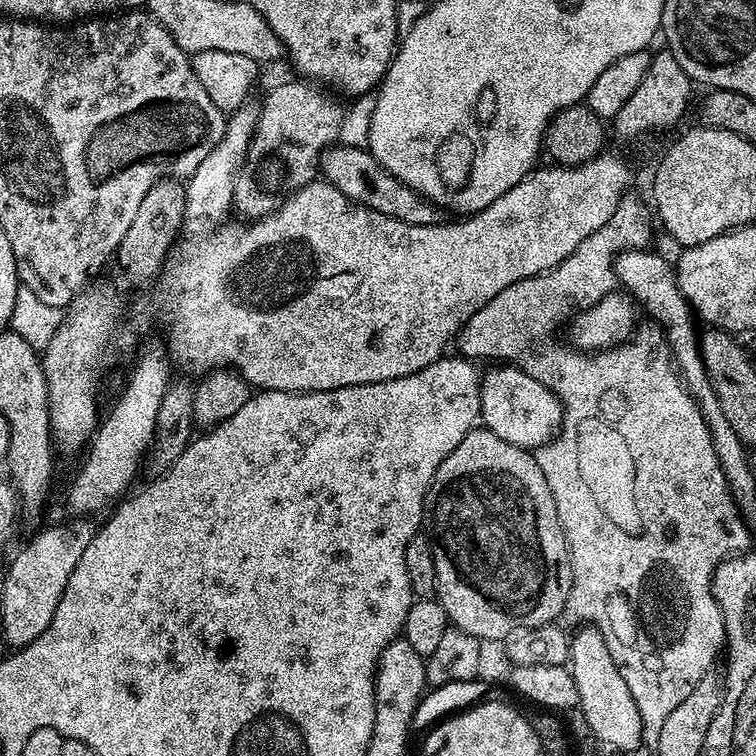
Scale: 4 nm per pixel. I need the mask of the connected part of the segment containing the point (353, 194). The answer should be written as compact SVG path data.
M339 142L320 153L319 171L327 183L333 184L346 198L366 206L378 214L398 218L398 222L410 222L410 226L430 226L445 223L446 216L440 207L431 204L422 194L406 186L394 174L386 170L367 148L351 148Z

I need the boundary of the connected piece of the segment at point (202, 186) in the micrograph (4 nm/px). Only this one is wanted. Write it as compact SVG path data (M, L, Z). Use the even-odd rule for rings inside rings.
M252 102L243 104L237 112L231 113L224 126L222 142L218 142L218 146L214 146L214 150L210 150L210 154L206 154L205 160L198 165L198 170L194 170L194 174L187 177L184 189L186 194L184 218L189 225L212 224L208 226L216 226L227 217L224 215L227 214L228 208L230 212L233 207L236 174L244 165L259 117L259 107Z

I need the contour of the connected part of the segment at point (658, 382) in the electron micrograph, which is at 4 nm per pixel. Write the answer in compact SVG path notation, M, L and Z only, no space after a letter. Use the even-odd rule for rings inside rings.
M625 194L620 199L620 205L608 222L600 230L594 230L578 250L570 258L566 258L542 276L532 276L528 280L523 280L517 284L510 285L498 298L486 302L470 322L466 322L460 328L458 337L458 349L461 357L473 362L488 359L488 362L515 362L524 369L524 373L531 378L542 382L542 386L550 389L556 397L560 399L560 404L564 407L564 421L560 423L560 431L553 436L548 443L541 448L535 449L534 455L542 474L546 478L546 486L550 486L550 494L554 494L554 506L558 510L558 518L562 522L564 537L568 543L568 553L572 563L572 585L568 595L567 615L573 616L576 620L584 620L585 625L596 628L606 640L606 646L610 650L610 658L620 668L622 678L626 678L626 686L630 686L630 694L634 694L634 702L638 706L638 714L642 714L642 726L644 727L644 744L654 746L658 742L658 734L662 734L662 722L666 722L670 710L674 706L679 706L681 702L690 695L690 690L702 682L704 676L713 671L712 663L716 660L716 655L721 655L725 647L724 639L724 619L722 610L712 593L712 575L714 570L728 557L737 554L744 554L749 551L752 544L752 536L749 525L742 519L742 513L732 498L732 492L728 488L726 478L722 474L722 466L718 462L718 454L714 454L714 442L710 430L700 413L700 405L696 399L688 393L679 375L670 370L644 344L637 342L625 342L614 348L606 348L602 352L587 353L579 351L567 343L556 344L552 335L556 331L563 329L568 321L576 315L578 310L583 310L594 306L603 296L610 295L617 287L618 281L616 271L612 269L612 263L616 261L619 252L625 248L648 248L654 240L654 212L647 203L643 204L638 197L633 194Z

